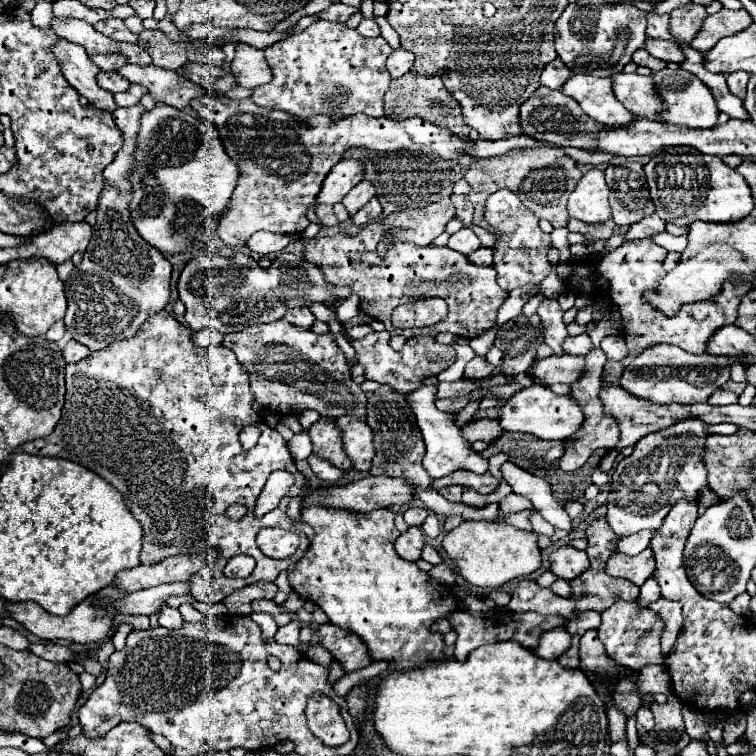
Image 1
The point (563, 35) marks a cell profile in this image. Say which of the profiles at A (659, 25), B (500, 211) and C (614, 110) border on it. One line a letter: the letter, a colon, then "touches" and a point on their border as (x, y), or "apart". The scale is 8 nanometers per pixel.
A: touches (646, 26)
B: apart
C: touches (593, 75)

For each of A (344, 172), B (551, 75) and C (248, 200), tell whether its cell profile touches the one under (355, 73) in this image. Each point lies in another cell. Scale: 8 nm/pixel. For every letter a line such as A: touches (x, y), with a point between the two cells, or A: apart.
A: apart
B: apart
C: touches (313, 115)

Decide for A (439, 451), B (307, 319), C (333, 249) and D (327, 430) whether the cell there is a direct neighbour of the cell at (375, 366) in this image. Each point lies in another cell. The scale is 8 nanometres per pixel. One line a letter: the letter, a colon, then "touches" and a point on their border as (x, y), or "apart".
A: touches (414, 390)
B: apart
C: touches (420, 336)
D: apart

